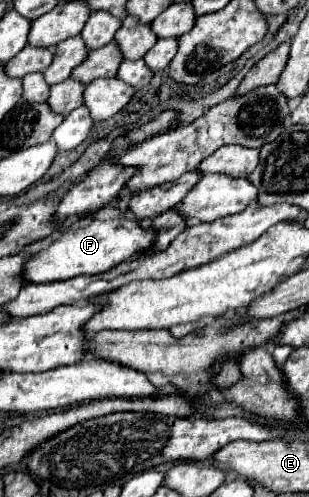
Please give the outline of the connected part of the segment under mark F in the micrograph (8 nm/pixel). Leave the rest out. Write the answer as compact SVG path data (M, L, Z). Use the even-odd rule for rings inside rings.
M111 219L111 221L89 221L77 227L71 227L61 233L57 241L49 247L39 249L23 265L21 279L25 283L49 283L65 281L77 275L97 275L113 269L115 265L131 259L135 253L153 245L153 229L145 229L139 221L133 219Z

